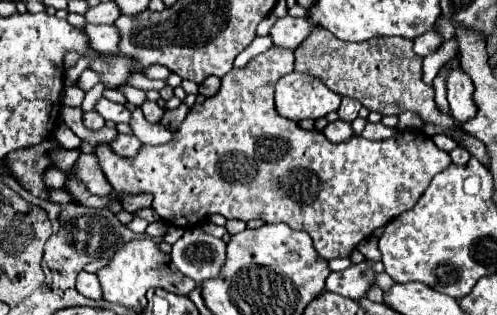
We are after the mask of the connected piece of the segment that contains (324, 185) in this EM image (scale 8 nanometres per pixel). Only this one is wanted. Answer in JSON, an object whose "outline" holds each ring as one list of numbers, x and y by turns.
{"outline":[[269,48,267,52,255,56,245,68,233,68,225,78,221,78,221,88,215,96,207,98,203,104,195,104,189,114,185,116,185,120,179,124,179,128,175,130,175,136,171,142,167,144,159,144,159,146,149,146,149,144,143,144,141,150,137,152,135,158,123,158,123,156,117,156,109,150,107,144,101,144,101,146,95,146,94,154,99,158,99,164,103,168,103,174,107,178,107,182,113,186,115,192,123,192,123,194,143,194,143,192,149,192,153,194,153,210,167,222,167,224,173,224,173,226,179,226,179,228,195,228,199,222,207,220,211,214,221,214,223,218,227,220,253,220,253,218,261,218,263,222,269,222,269,224,275,224,275,222,283,222,287,226,291,226,293,230,305,230,311,238,313,238,313,246,317,250,319,256,323,256,325,260,333,260,333,258,347,258,355,248,357,244,371,236,377,228,385,226,387,222,391,222,393,218,397,218,401,212,405,210,411,210,413,204,417,202,417,198,425,192,425,188,429,186,431,178,439,172,443,172,449,164,451,164,451,158,447,152,439,150,431,138,423,138,421,132,409,132,409,130,399,130,395,136,387,138,387,140,379,140,379,142,371,142,371,140,365,140,361,136,353,136,351,140,347,142,341,142,341,144,331,144,323,132,319,130,301,130,295,122,291,120,285,120,277,114,275,110,275,104,273,104,273,92,275,92,275,84,281,76,293,72,293,62,295,62,295,56,291,50,285,50,285,48]]}

